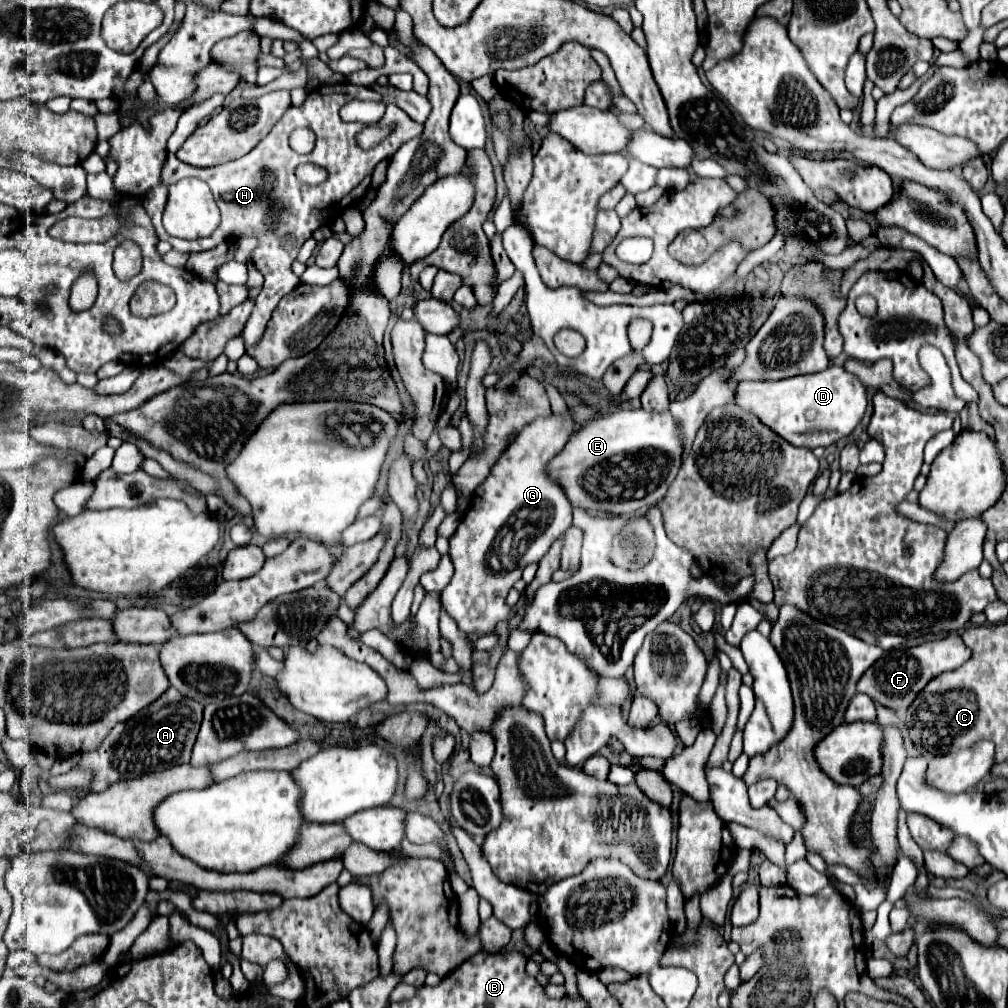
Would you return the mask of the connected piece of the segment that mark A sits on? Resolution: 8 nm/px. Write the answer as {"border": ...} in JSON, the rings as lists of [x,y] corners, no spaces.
{"border":[[[170,686],[164,696],[144,708],[142,714],[136,714],[128,722],[116,724],[100,748],[82,754],[82,762],[78,764],[78,768],[96,770],[92,792],[104,792],[116,782],[134,780],[144,774],[172,768],[176,764],[188,764],[196,734],[200,730],[200,722],[202,706],[198,702],[192,702],[190,698],[184,698]]]}

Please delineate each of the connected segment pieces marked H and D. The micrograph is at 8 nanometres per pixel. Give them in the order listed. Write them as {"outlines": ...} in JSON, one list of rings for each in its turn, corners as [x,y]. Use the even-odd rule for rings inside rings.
{"outlines":[[[[356,84],[318,86],[316,90],[312,90],[308,94],[304,104],[290,106],[284,112],[284,116],[278,120],[278,124],[270,130],[270,134],[254,150],[250,150],[244,158],[238,158],[228,164],[220,164],[220,166],[212,166],[212,168],[194,168],[190,164],[180,162],[174,154],[168,154],[168,158],[164,162],[164,170],[162,170],[164,182],[156,190],[152,190],[152,194],[148,194],[148,198],[142,202],[144,208],[148,208],[148,214],[156,226],[160,240],[168,240],[172,244],[172,248],[176,248],[180,252],[210,250],[210,248],[218,246],[220,242],[228,240],[230,234],[238,234],[238,236],[256,234],[258,236],[260,246],[254,250],[252,262],[264,274],[264,288],[256,296],[254,312],[252,312],[250,320],[246,322],[246,328],[242,334],[246,348],[252,348],[260,342],[272,310],[278,306],[278,302],[286,294],[290,294],[300,284],[298,276],[294,276],[290,266],[296,260],[300,246],[314,234],[314,230],[318,230],[320,226],[326,224],[324,210],[332,202],[336,202],[336,212],[342,212],[344,208],[352,206],[352,202],[362,200],[372,182],[372,170],[376,168],[376,164],[384,158],[390,158],[404,142],[416,138],[422,132],[422,126],[412,122],[412,118],[408,118],[408,114],[404,114],[404,110],[400,110],[396,104],[386,104],[386,114],[376,124],[376,128],[392,126],[392,134],[386,140],[382,140],[380,144],[376,144],[374,148],[364,150],[356,142],[356,134],[362,130],[362,124],[348,124],[348,122],[342,122],[338,116],[340,108],[354,98],[380,102],[382,94],[378,94],[372,88],[356,86]],[[296,128],[310,128],[316,134],[316,146],[306,156],[294,152],[288,144],[290,132]],[[304,162],[312,162],[312,164],[324,168],[328,172],[328,178],[316,186],[302,182],[300,178],[296,178],[296,168]],[[184,176],[196,176],[196,178],[204,180],[210,186],[214,200],[218,202],[218,208],[222,212],[220,226],[208,238],[200,238],[200,240],[172,238],[166,234],[166,230],[162,226],[162,212],[164,212],[166,198],[168,198],[168,186],[176,184]]],[[[830,366],[824,372],[816,372],[808,376],[792,376],[788,380],[778,380],[778,382],[744,380],[736,388],[736,404],[744,410],[754,412],[766,426],[772,426],[772,430],[784,436],[784,440],[788,440],[790,444],[816,448],[816,446],[830,446],[838,442],[840,438],[846,438],[856,428],[856,424],[862,420],[862,412],[868,406],[868,398],[866,398],[866,386],[854,374],[846,372],[844,366]],[[822,430],[834,432],[834,438],[824,440]]]]}

